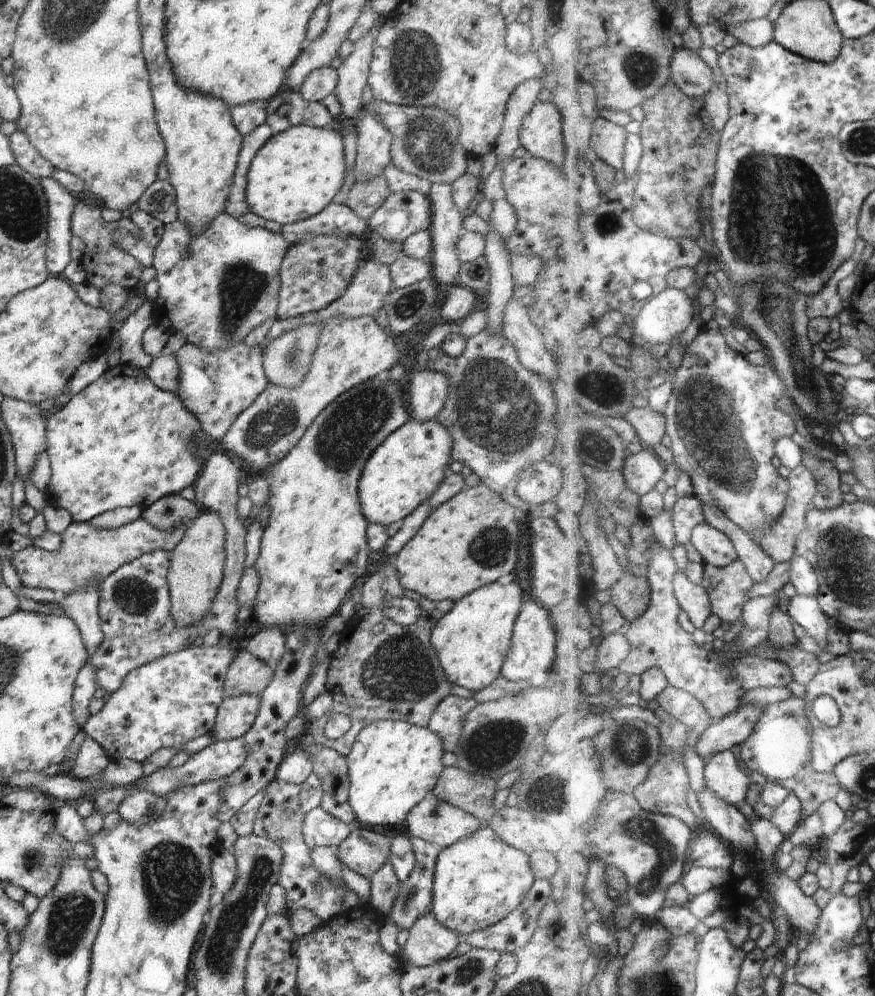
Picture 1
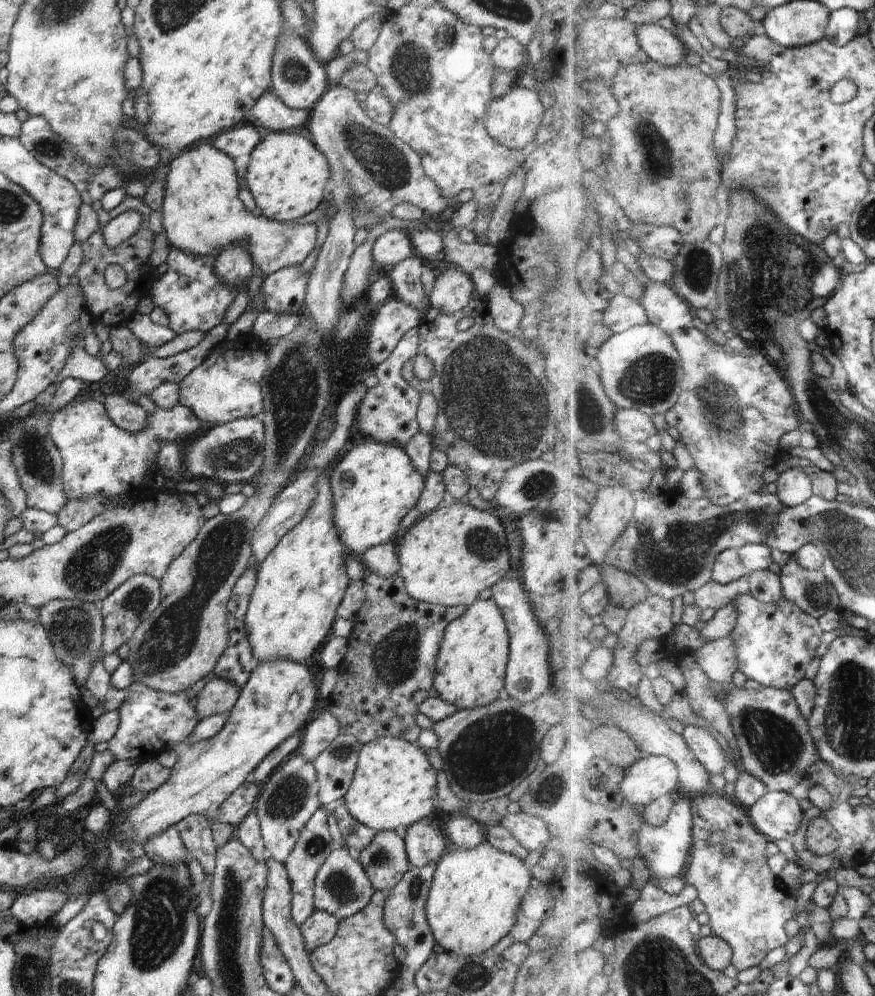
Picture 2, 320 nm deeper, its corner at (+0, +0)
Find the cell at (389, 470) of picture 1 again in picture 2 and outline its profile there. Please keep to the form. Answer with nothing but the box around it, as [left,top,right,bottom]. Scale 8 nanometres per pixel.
[331,440,425,554]

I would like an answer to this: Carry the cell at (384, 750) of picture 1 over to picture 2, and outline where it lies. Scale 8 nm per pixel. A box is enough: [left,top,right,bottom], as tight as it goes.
[342,736,437,832]

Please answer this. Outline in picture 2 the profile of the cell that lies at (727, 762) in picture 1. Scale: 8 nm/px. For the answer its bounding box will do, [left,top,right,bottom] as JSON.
[683,725,729,775]

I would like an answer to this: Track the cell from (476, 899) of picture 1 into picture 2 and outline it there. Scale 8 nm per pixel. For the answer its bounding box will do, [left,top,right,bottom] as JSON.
[425,840,534,957]

